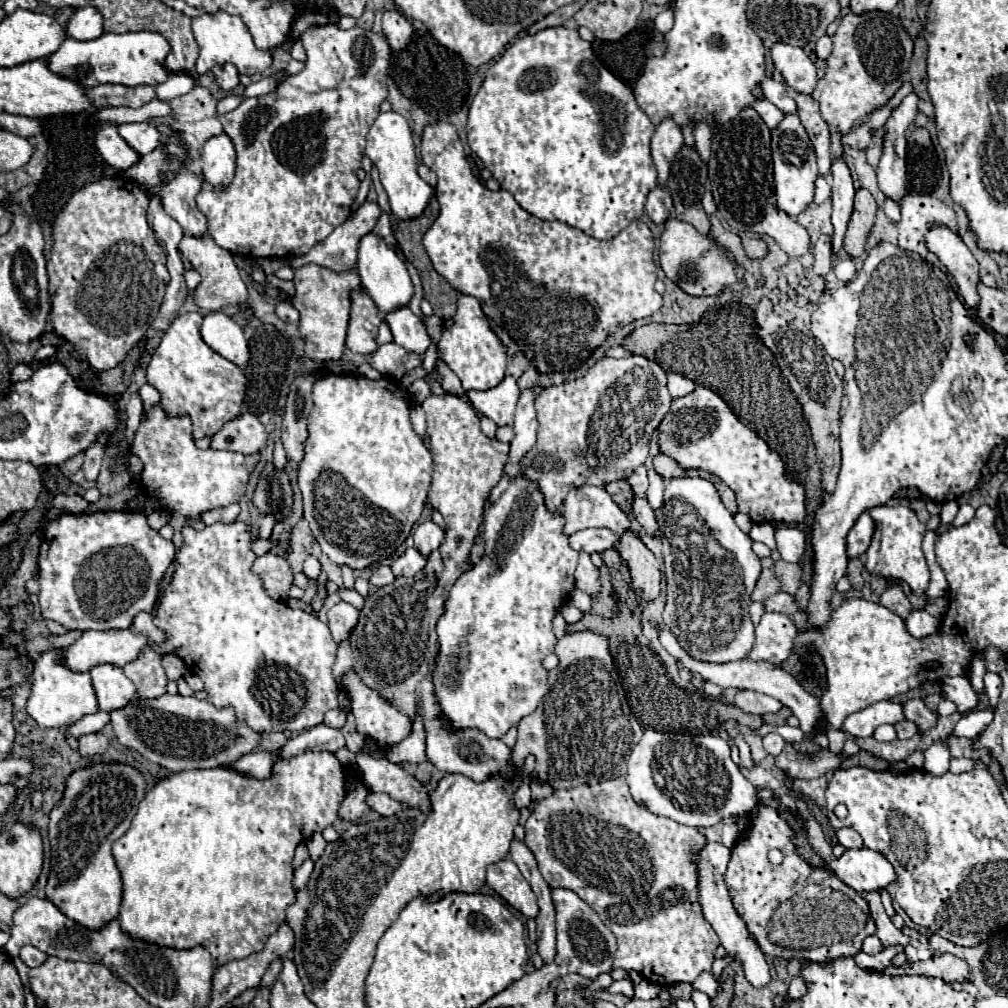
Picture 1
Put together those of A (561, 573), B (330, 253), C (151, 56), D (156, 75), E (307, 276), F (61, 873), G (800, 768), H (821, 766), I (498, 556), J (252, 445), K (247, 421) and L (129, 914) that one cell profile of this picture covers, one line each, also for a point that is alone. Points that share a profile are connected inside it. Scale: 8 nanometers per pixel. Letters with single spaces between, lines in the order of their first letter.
A I
B
C D
E
F
G H
J K
L

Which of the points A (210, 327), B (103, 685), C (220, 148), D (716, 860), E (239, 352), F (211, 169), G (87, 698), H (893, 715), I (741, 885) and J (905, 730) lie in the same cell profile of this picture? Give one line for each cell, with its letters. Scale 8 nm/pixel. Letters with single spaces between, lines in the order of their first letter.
A E
B
C F
D
G
H
I
J

